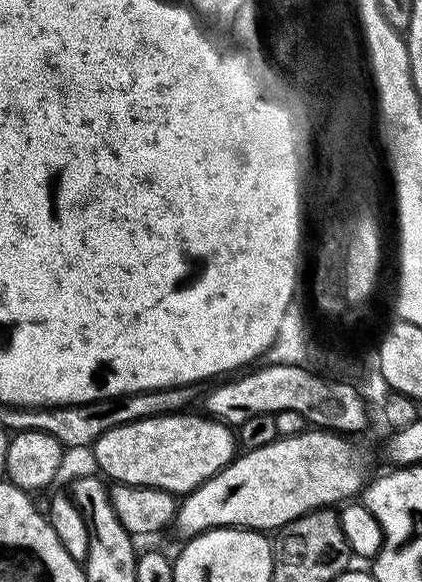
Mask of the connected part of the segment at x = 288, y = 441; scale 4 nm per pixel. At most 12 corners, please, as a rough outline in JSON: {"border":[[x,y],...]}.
{"border":[[307,428],[179,501],[179,532],[277,532],[353,499],[349,440]]}

